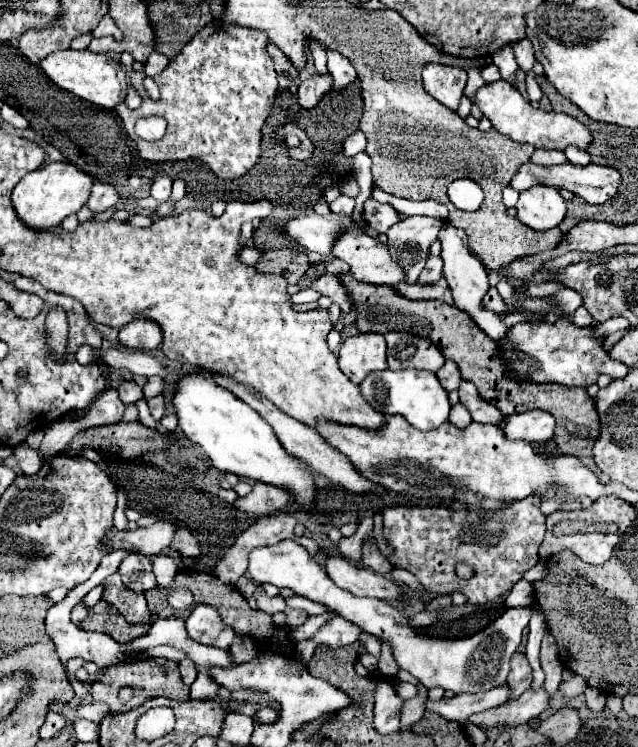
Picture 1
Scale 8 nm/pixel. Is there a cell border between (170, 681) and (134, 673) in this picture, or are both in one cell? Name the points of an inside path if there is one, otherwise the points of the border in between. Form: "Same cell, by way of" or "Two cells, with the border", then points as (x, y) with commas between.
Same cell, by way of (151, 683)

